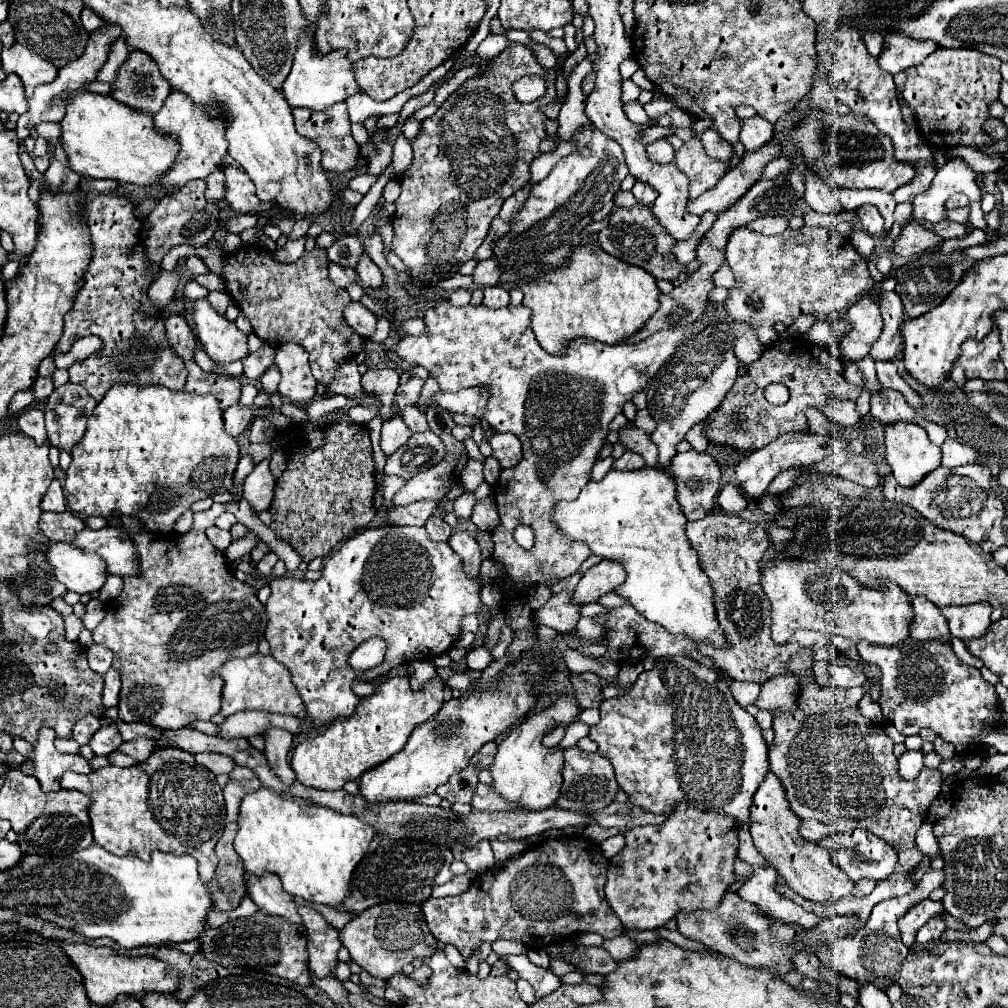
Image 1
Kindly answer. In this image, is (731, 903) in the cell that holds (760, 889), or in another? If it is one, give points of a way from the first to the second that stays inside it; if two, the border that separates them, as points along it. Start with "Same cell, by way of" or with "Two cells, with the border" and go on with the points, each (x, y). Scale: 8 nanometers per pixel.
Two cells, with the border (738, 893), (741, 899), (754, 903), (754, 906), (759, 908), (768, 918), (804, 927), (806, 931)

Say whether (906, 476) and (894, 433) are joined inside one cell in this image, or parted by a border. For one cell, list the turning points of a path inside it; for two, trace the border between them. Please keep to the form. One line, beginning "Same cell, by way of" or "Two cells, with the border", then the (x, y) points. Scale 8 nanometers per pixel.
Same cell, by way of (914, 458)

